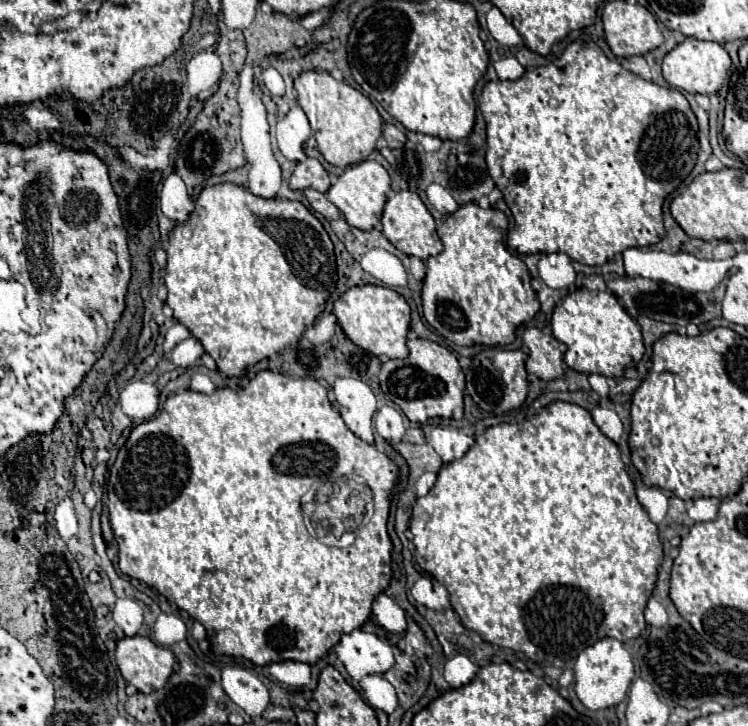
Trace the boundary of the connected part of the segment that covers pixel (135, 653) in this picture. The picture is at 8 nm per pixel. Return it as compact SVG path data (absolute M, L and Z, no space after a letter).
M132 636L116 644L116 664L124 680L148 694L160 690L174 672L174 654L170 648L156 646L150 638Z

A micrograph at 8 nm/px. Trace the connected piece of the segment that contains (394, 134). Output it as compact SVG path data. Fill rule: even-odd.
M386 124L386 126L384 126L384 140L388 142L390 148L400 148L400 146L404 146L406 136L404 136L404 132L402 132L400 128L396 128L394 124Z

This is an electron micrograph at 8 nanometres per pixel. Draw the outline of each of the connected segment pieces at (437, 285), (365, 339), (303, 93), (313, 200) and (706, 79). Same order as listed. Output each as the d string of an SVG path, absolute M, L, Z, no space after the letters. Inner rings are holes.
M474 202L460 206L456 214L446 216L446 220L438 224L438 236L444 244L444 250L438 256L426 260L428 272L422 288L422 308L428 324L438 330L446 340L458 346L508 346L516 338L516 328L522 322L532 320L540 308L538 296L530 286L526 264L506 246L506 230L508 218L504 212L494 208L482 210Z
M356 286L334 302L334 314L344 334L362 350L374 356L406 358L406 334L410 328L410 306L402 294L384 286Z
M304 72L294 80L298 104L310 120L318 150L332 166L350 166L366 160L382 136L382 118L376 106L346 82L336 82L326 72Z
M304 190L304 196L306 200L310 202L310 206L322 214L326 220L336 220L340 218L340 210L322 194L322 192L316 192L316 190Z
M686 38L682 44L678 44L674 50L670 50L664 56L662 74L664 74L664 80L678 90L686 90L690 94L714 94L724 84L730 66L732 66L730 56L720 44Z

